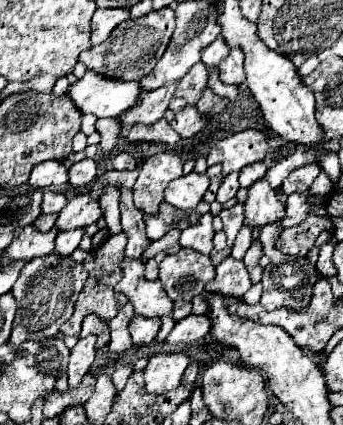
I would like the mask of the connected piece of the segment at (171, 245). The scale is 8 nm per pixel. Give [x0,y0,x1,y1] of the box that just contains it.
[141,230,181,262]

